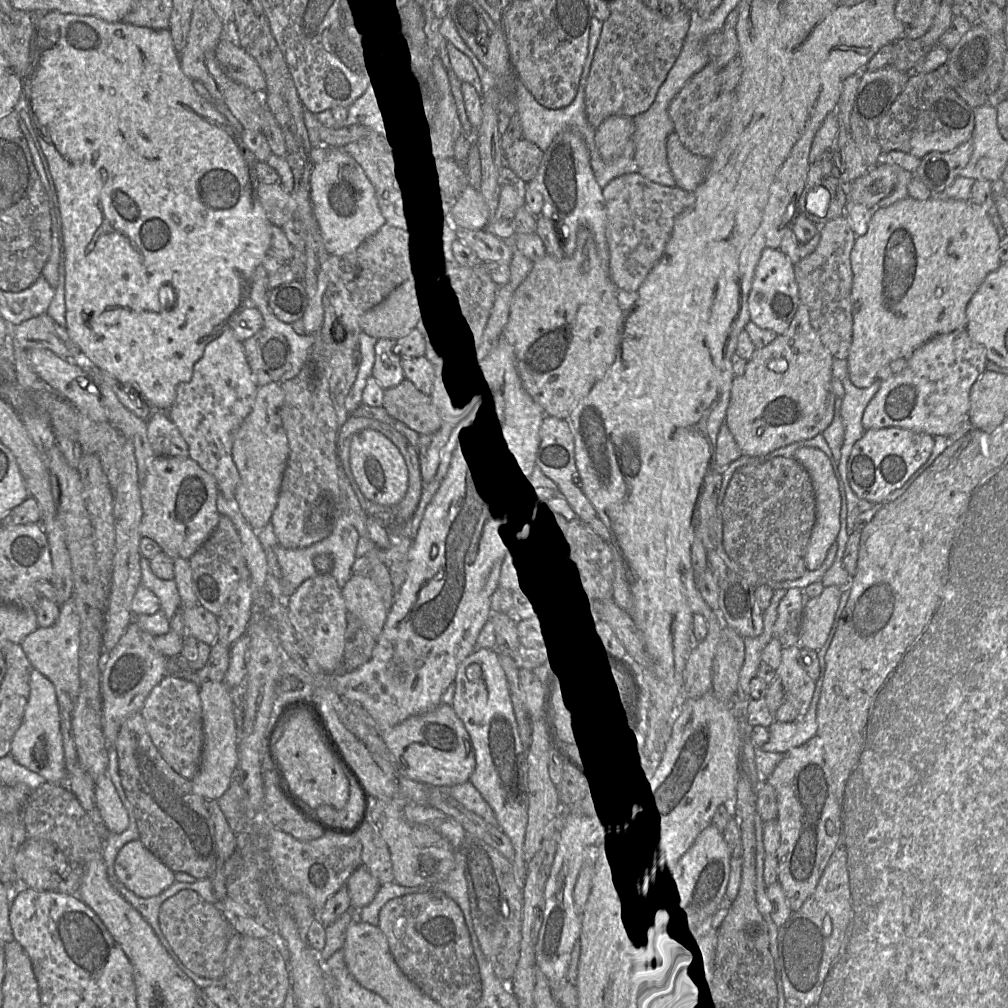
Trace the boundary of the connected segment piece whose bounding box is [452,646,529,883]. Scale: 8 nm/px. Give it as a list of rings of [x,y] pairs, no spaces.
[[[475,646],[460,664],[454,684],[452,707],[468,731],[475,752],[475,768],[470,780],[494,811],[498,826],[510,838],[515,853],[509,860],[516,878],[525,883],[527,863],[523,845],[528,810],[528,756],[520,738],[507,677],[498,653]]]

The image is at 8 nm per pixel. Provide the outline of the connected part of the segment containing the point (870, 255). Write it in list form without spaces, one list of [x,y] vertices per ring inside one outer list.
[[[934,194],[927,200],[916,200],[909,195],[892,205],[872,212],[864,235],[855,239],[850,253],[852,271],[851,310],[852,310],[852,342],[847,356],[848,378],[860,389],[868,388],[875,380],[880,368],[896,359],[907,359],[915,349],[937,335],[948,334],[956,329],[965,327],[966,307],[985,277],[1001,264],[998,247],[1001,238],[992,222],[986,207],[975,204],[970,200],[942,199]]]

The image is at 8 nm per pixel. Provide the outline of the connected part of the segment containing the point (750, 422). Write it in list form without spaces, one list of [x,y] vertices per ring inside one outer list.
[[[800,303],[787,330],[762,348],[754,349],[744,373],[733,378],[725,423],[742,455],[760,457],[790,443],[821,434],[832,422],[835,394],[832,388],[833,356],[813,329],[809,311]]]

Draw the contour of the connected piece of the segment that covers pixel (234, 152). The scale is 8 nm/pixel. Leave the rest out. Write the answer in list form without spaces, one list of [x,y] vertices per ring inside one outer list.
[[[43,12],[38,14],[34,25],[34,38],[31,43],[31,63],[28,74],[23,79],[22,98],[30,116],[33,126],[33,140],[44,165],[48,180],[51,175],[55,181],[59,206],[62,218],[63,233],[66,248],[66,280],[65,280],[65,329],[70,339],[79,347],[83,359],[106,371],[119,381],[135,387],[153,409],[167,411],[176,397],[176,388],[180,383],[190,381],[195,363],[203,356],[205,347],[228,328],[234,329],[236,317],[247,307],[251,306],[251,291],[253,276],[256,268],[261,265],[271,249],[273,223],[257,196],[259,179],[255,172],[258,162],[254,154],[245,146],[241,133],[217,110],[217,108],[204,99],[196,91],[193,81],[184,75],[181,70],[180,56],[176,52],[171,33],[168,29],[151,29],[135,26],[126,22],[107,22],[98,17],[84,16],[61,12]]]

